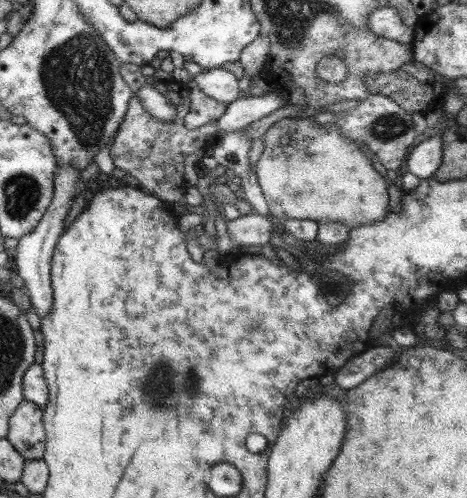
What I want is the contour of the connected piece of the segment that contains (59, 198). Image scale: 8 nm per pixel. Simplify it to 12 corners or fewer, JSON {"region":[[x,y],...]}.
{"region":[[56,169],[50,205],[14,262],[39,318],[52,303],[50,260],[83,185]]}

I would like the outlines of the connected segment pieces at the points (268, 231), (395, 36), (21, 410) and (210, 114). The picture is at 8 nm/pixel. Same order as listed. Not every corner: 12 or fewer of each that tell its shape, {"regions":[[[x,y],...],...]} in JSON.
{"regions":[[[255,212],[225,220],[236,246],[267,245],[276,232],[270,217]],[[389,5],[371,12],[371,34],[412,45],[414,31]],[[22,401],[9,418],[7,442],[39,460],[46,435],[42,409]],[[192,81],[183,128],[199,129],[217,120],[226,104],[205,96]]]}

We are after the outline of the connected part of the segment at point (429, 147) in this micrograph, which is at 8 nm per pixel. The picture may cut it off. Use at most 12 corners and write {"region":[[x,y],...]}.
{"region":[[440,135],[407,156],[407,172],[431,179],[441,162]]}

